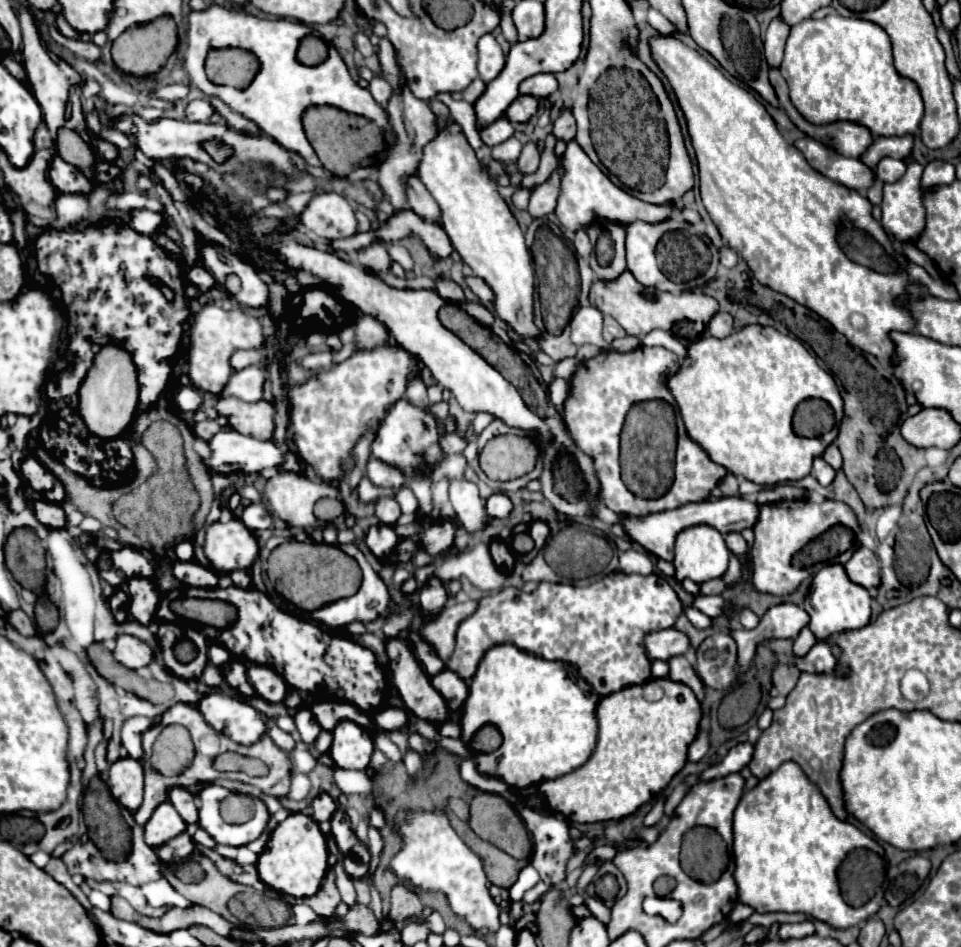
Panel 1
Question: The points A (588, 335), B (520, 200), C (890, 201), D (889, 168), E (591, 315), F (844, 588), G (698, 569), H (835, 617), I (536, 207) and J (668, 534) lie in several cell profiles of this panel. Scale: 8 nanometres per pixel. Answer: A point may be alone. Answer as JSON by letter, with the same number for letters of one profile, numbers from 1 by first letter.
{"A":1,"B":2,"C":3,"D":4,"E":1,"F":5,"G":6,"H":5,"I":7,"J":8}

